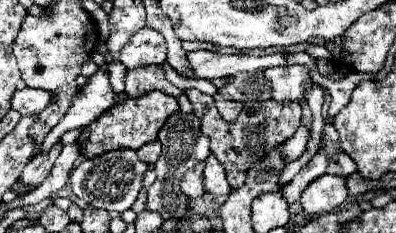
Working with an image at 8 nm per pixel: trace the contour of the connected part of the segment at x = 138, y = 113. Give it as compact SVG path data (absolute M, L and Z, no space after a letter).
M154 91L154 93L142 95L138 99L126 99L122 103L112 105L94 123L84 127L76 143L80 145L80 153L88 159L98 157L98 155L108 153L108 151L114 151L114 149L134 149L136 151L138 147L156 139L162 123L176 109L178 109L178 101L170 95L166 95L166 93L156 93Z

